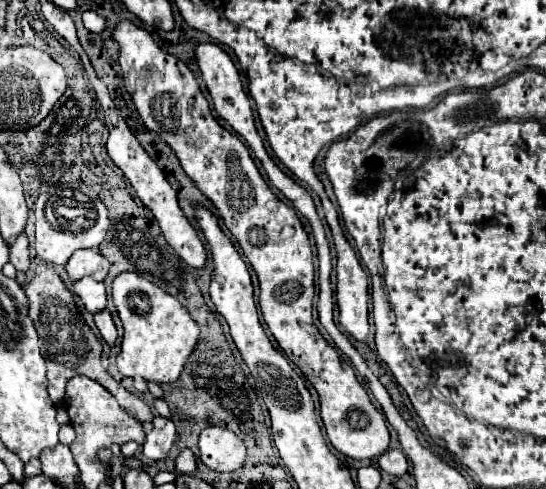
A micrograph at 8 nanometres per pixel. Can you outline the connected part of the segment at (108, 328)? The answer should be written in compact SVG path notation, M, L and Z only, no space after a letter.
M108 309L96 313L96 315L94 315L94 323L96 323L100 335L104 337L104 341L106 341L108 345L114 345L114 341L116 341L116 327L114 327L114 321L112 321Z

